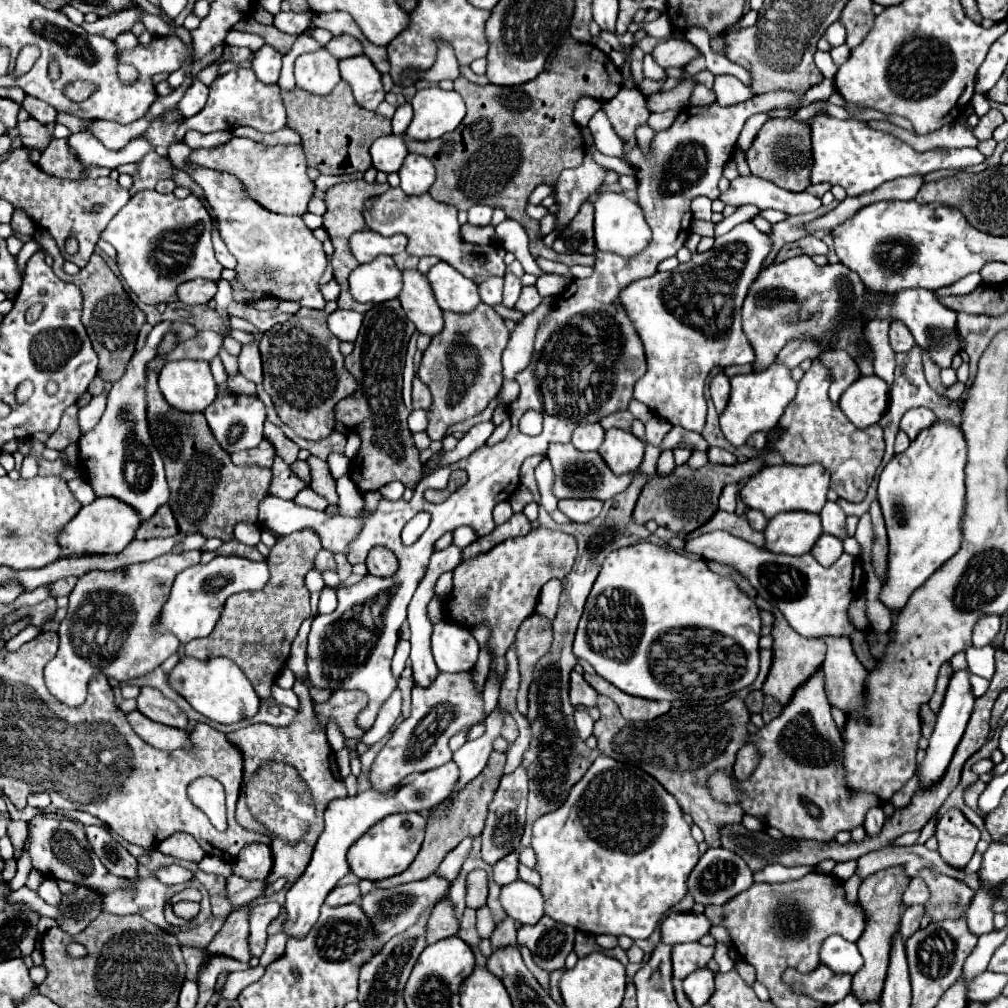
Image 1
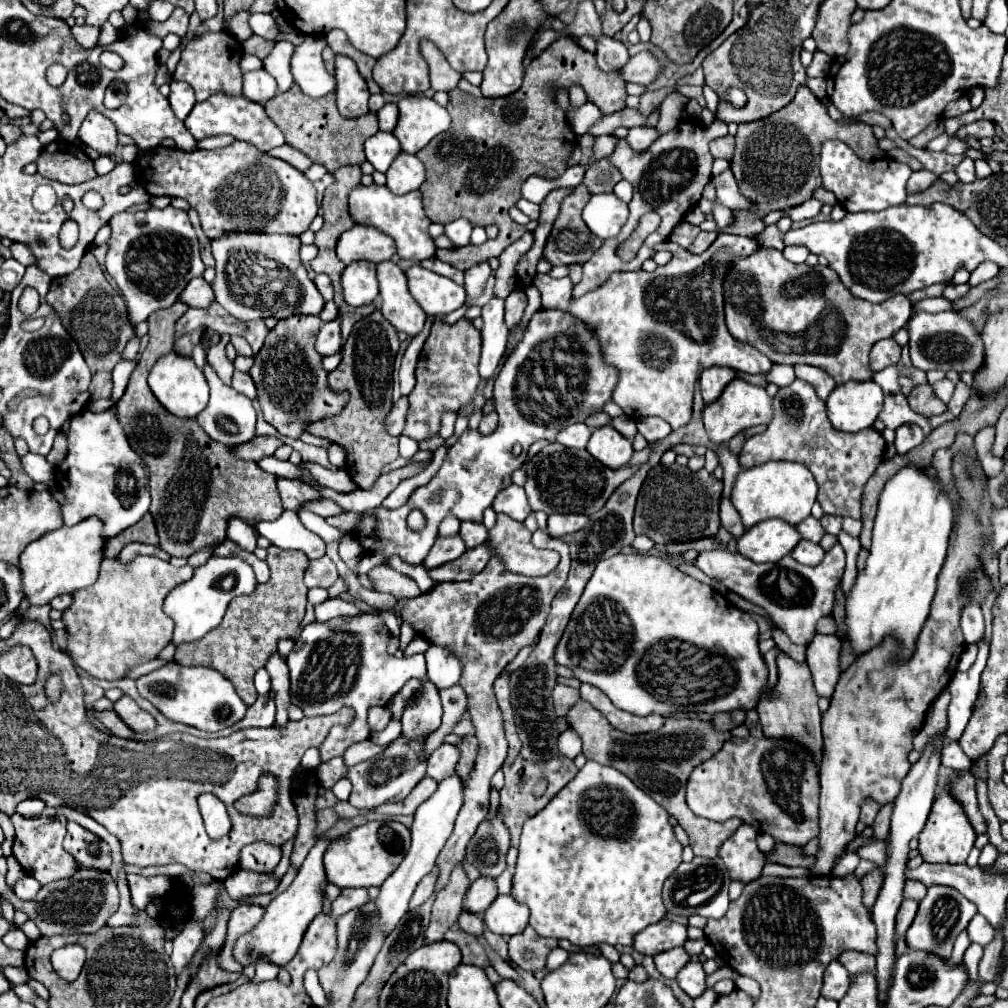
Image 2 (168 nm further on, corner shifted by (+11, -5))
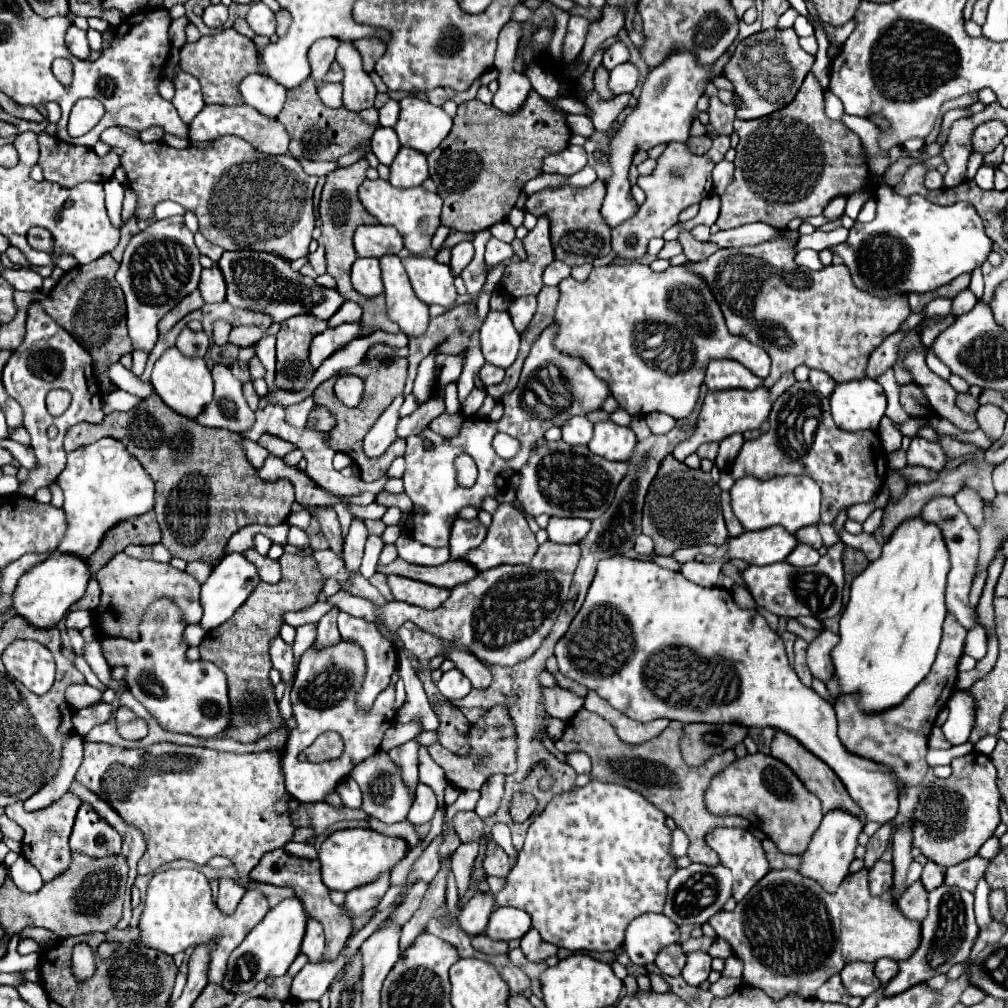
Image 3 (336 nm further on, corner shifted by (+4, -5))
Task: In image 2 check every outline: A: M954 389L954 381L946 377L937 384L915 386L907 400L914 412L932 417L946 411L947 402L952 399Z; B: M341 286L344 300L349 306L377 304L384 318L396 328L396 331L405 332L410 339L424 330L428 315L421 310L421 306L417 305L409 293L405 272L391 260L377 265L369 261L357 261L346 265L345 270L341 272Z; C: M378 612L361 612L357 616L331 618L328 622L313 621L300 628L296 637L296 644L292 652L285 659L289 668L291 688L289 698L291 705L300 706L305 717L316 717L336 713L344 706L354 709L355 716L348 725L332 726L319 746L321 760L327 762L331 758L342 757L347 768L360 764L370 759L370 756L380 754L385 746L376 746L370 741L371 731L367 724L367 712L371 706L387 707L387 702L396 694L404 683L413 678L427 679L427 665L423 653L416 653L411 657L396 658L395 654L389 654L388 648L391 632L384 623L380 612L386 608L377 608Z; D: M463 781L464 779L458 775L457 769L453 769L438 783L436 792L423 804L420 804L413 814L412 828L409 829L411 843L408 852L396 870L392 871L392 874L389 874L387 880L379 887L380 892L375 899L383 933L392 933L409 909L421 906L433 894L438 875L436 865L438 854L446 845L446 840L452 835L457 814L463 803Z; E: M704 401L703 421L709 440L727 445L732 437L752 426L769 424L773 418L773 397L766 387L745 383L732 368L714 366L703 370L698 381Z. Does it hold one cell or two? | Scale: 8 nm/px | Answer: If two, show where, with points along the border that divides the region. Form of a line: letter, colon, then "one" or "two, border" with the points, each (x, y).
A: two, border (932, 385), (932, 391), (946, 403)
B: two, border (377, 265), (376, 277), (379, 288), (377, 304)
C: two, border (369, 739), (366, 738), (351, 745), (342, 756)
D: two, border (435, 863), (413, 889), (408, 903), (409, 908)
E: two, border (735, 377), (723, 388), (714, 401), (705, 405)

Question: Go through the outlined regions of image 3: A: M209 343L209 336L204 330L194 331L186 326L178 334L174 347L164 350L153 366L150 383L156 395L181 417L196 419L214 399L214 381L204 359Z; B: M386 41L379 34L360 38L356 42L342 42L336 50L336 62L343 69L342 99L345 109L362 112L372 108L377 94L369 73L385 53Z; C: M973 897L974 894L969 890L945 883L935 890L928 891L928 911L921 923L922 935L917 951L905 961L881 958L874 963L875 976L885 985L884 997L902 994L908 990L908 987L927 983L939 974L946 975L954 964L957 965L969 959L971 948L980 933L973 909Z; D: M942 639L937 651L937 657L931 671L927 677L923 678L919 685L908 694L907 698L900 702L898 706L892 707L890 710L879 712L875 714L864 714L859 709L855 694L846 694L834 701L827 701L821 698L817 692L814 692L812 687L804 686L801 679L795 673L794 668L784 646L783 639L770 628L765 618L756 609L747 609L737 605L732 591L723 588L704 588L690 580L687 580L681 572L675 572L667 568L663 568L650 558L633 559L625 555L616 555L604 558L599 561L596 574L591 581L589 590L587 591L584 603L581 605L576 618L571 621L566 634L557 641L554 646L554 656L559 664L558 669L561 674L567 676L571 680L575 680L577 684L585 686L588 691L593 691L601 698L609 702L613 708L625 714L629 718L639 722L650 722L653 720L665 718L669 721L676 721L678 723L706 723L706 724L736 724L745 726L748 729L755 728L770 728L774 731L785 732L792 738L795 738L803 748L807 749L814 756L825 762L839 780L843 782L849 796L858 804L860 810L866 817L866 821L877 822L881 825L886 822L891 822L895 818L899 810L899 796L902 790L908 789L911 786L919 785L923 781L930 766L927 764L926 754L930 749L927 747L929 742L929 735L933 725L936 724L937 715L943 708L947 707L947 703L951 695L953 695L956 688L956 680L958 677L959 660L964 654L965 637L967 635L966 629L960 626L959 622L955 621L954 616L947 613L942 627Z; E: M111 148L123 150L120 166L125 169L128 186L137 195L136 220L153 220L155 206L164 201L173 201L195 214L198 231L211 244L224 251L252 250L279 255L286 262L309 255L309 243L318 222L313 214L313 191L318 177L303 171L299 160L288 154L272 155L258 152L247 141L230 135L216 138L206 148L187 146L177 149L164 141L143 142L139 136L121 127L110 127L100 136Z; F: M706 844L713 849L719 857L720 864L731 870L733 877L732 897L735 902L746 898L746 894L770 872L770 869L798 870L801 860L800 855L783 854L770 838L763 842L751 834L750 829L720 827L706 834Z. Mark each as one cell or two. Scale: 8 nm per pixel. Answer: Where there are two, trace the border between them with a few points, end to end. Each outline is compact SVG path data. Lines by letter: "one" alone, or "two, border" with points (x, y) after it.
A: two, border (174, 347), (187, 356), (203, 358)
B: two, border (352, 43), (361, 59), (362, 67), (368, 73)
C: two, border (900, 961), (898, 972), (884, 984)
D: two, border (833, 702), (837, 734), (841, 743), (853, 753), (887, 765), (903, 789)
E: one
F: two, border (762, 842), (762, 850), (769, 869)

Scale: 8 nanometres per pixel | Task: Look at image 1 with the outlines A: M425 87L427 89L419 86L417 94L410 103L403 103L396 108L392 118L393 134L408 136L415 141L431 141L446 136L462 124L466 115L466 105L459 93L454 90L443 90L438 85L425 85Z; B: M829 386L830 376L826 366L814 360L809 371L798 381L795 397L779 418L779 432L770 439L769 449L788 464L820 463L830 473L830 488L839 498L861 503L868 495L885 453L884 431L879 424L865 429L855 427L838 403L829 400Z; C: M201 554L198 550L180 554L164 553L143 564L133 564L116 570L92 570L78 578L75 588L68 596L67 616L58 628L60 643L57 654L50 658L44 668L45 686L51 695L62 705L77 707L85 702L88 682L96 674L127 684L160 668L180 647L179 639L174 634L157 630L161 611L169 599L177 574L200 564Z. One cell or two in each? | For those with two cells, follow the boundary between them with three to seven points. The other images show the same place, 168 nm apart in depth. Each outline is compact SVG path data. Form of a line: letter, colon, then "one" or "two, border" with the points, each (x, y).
A: two, border (410, 103), (413, 113), (404, 134)
B: one
C: one

